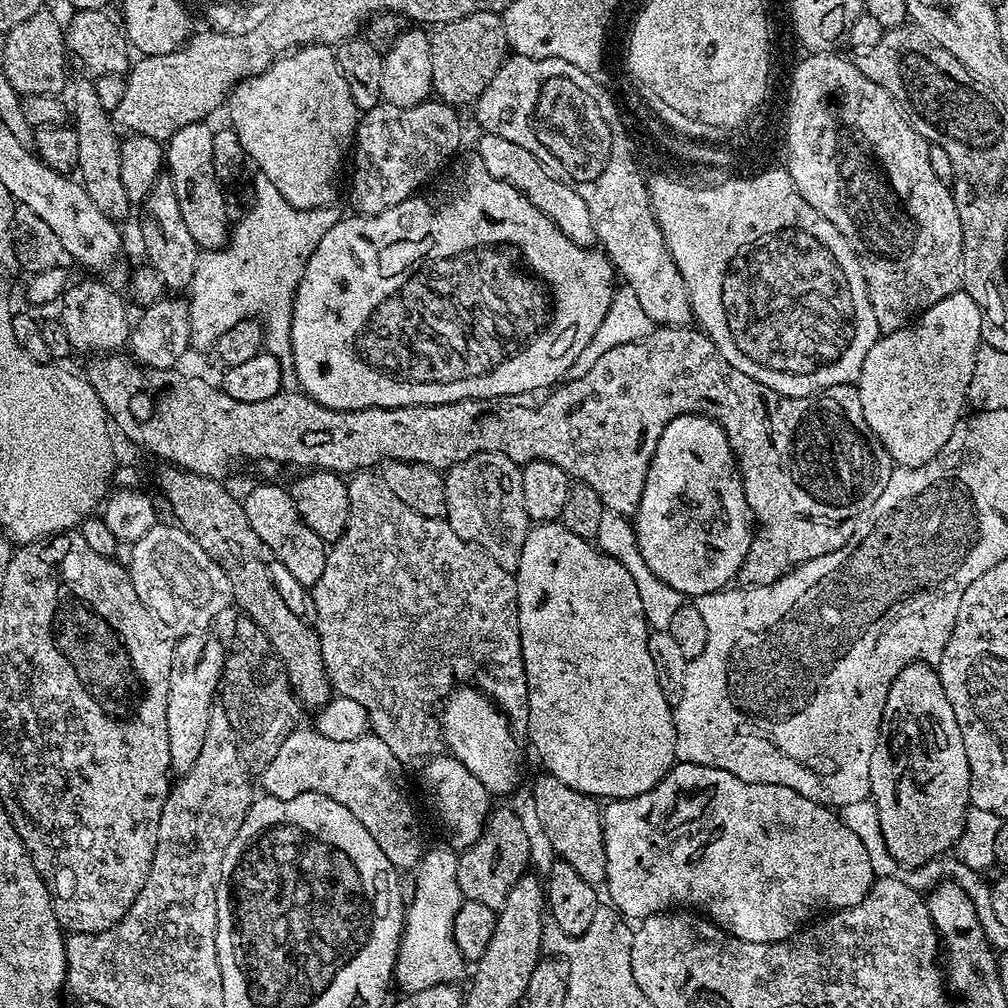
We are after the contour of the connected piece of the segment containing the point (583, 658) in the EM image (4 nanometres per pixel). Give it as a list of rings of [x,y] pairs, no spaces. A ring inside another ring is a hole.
[[[540,522],[529,527],[528,537],[522,546],[522,558],[516,571],[516,589],[518,590],[518,626],[522,642],[522,658],[528,679],[528,727],[532,732],[532,744],[545,764],[547,775],[566,782],[587,796],[603,798],[605,801],[625,800],[631,796],[650,790],[667,772],[672,771],[676,758],[676,718],[674,709],[662,698],[662,686],[658,684],[658,674],[654,674],[654,658],[650,658],[648,637],[650,625],[646,622],[642,610],[642,598],[638,598],[638,586],[634,586],[634,578],[622,562],[610,558],[600,551],[591,540],[578,538],[560,522]]]

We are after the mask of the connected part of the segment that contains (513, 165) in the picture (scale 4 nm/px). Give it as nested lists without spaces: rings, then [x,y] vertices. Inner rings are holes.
[[[487,134],[481,135],[481,137],[480,160],[484,163],[481,164],[483,171],[514,186],[514,190],[518,190],[534,207],[542,210],[542,214],[550,217],[554,226],[558,226],[558,230],[562,230],[562,234],[566,234],[566,238],[585,246],[597,243],[598,239],[594,222],[590,218],[590,210],[586,207],[586,202],[582,202],[582,198],[578,198],[578,194],[574,194],[574,190],[570,190],[570,186],[566,186],[558,178],[551,176],[542,166],[542,162],[538,162],[538,158],[534,158],[534,154],[530,154],[530,150],[524,150],[522,146],[510,142],[507,138]]]

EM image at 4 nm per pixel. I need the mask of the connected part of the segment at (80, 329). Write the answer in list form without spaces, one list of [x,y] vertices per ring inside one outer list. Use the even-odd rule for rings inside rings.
[[[96,280],[74,284],[65,291],[58,313],[58,319],[64,325],[66,338],[70,338],[73,349],[77,353],[92,352],[88,354],[112,354],[123,349],[120,347],[125,347],[130,337],[130,321],[128,322],[128,312],[124,309],[123,298],[114,289],[107,288]]]

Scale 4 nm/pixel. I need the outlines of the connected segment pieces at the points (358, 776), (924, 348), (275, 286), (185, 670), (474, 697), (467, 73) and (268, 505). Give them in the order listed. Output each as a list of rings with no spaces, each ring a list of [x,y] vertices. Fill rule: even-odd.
[[[297,730],[290,733],[278,749],[274,762],[262,773],[263,791],[274,798],[298,798],[298,794],[317,792],[342,802],[370,834],[386,858],[398,870],[415,869],[422,855],[420,824],[404,785],[405,765],[394,758],[390,746],[375,734],[365,734],[353,740],[338,741],[321,732]]]
[[[961,290],[950,294],[950,298],[942,298],[942,302],[934,302],[930,310],[921,312],[907,328],[881,335],[874,346],[870,346],[858,381],[862,414],[866,414],[870,430],[874,430],[899,467],[917,468],[930,462],[954,434],[954,426],[966,412],[970,376],[974,374],[974,362],[982,348],[981,330],[982,314],[978,302]]]
[[[263,178],[257,181],[256,201],[237,224],[235,221],[228,243],[222,248],[201,251],[194,266],[194,278],[190,285],[192,301],[188,304],[187,339],[192,344],[194,342],[208,346],[222,334],[226,334],[230,326],[238,326],[238,322],[243,320],[259,318],[264,329],[264,348],[267,355],[278,358],[281,381],[292,382],[296,380],[296,367],[292,361],[292,302],[296,299],[296,287],[304,276],[304,268],[318,242],[322,242],[322,238],[326,238],[330,229],[342,219],[342,212],[336,206],[295,208],[290,206],[290,202],[286,202],[286,198],[282,198],[282,194],[278,194],[274,182]]]
[[[184,634],[175,641],[166,728],[170,734],[170,760],[177,773],[190,771],[202,750],[202,742],[206,742],[206,726],[210,726],[210,714],[218,696],[220,678],[224,675],[225,655],[223,639],[207,640],[204,634]]]
[[[475,686],[457,687],[443,708],[447,751],[482,781],[490,794],[514,791],[520,784],[520,744],[508,717]]]
[[[479,12],[439,25],[430,36],[433,93],[446,104],[471,105],[490,86],[490,78],[504,65],[509,52],[504,22],[497,13]]]
[[[256,484],[245,496],[242,496],[242,503],[246,510],[246,518],[250,518],[250,526],[254,534],[274,550],[278,562],[298,578],[298,582],[305,586],[311,586],[322,578],[322,570],[326,570],[326,558],[328,548],[306,522],[298,514],[298,510],[292,501],[292,493],[287,487],[279,488],[276,484]]]

